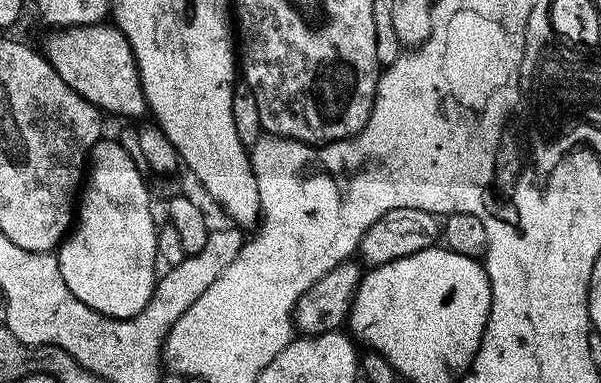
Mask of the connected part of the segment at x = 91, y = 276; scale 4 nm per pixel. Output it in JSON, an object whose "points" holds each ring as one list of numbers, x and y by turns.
{"points":[[102,137,96,142,78,203,78,218,56,255,66,289,82,305,111,319,137,315,156,288,158,219,152,216,152,199,143,174,141,164,115,138]]}

